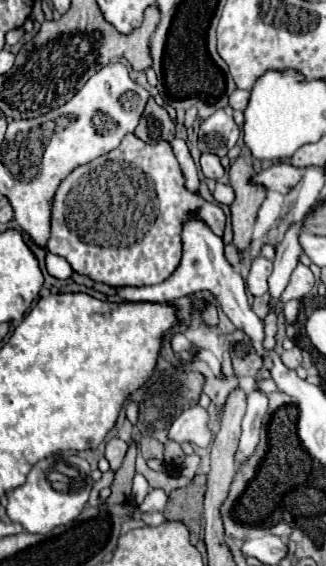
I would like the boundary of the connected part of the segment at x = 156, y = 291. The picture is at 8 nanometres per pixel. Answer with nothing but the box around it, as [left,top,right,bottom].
[117,214,265,356]

